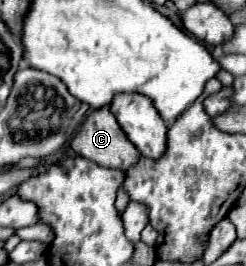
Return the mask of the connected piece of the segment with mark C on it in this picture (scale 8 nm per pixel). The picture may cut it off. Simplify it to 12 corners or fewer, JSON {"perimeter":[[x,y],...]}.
{"perimeter":[[108,106],[92,110],[74,152],[124,170],[142,158]]}

